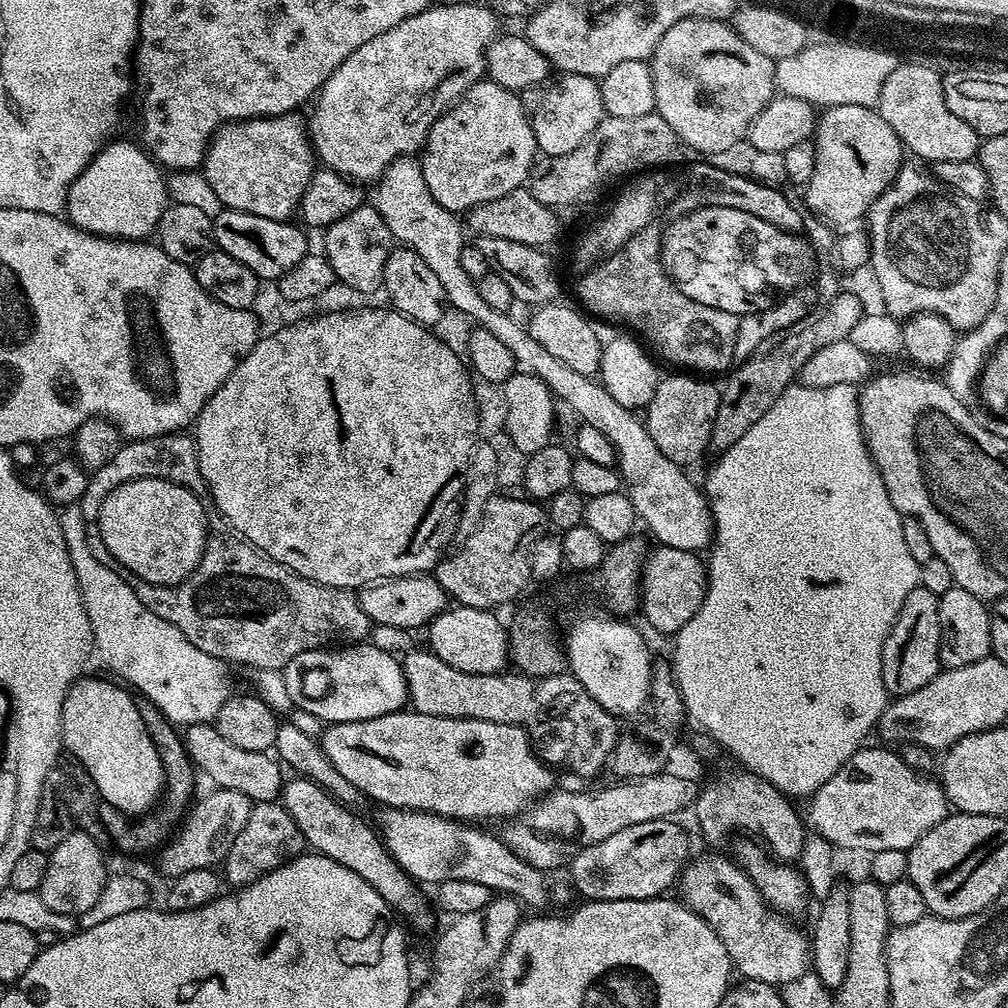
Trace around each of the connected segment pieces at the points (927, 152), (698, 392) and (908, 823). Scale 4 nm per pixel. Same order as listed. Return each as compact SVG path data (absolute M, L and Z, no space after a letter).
M897 63L894 74L890 74L890 78L886 78L886 86L882 86L878 111L882 118L886 118L886 122L890 122L901 145L911 155L913 152L929 162L970 160L980 151L982 138L979 134L966 126L958 114L950 114L950 106L946 106L944 81L936 68Z
M680 374L684 376L668 376L666 375L659 381L653 398L646 407L646 423L648 425L648 433L650 438L654 438L654 446L658 446L658 450L662 450L662 454L666 454L666 458L670 458L670 462L681 466L689 466L704 451L709 451L712 442L712 427L714 426L714 418L718 414L718 406L720 405L721 389L716 388L712 384L707 384L707 379L697 378L692 374Z
M862 746L859 750L854 753L844 763L841 768L834 774L834 778L827 780L824 785L817 790L817 792L812 793L810 799L807 801L808 804L808 816L806 812L806 820L809 825L812 824L814 827L815 835L820 836L823 840L828 840L837 849L844 849L846 847L857 847L859 849L872 850L873 852L881 852L882 850L902 850L907 852L908 849L914 846L914 842L918 842L918 838L922 838L922 834L926 834L926 830L930 830L934 826L938 826L938 822L942 822L950 814L950 805L948 803L948 797L945 796L943 787L939 783L936 784L927 775L916 772L911 769L910 766L906 764L895 751L891 752L891 747L880 746L884 748L868 748L869 746Z

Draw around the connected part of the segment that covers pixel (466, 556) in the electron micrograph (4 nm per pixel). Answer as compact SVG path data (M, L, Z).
M497 494L486 502L482 518L470 534L459 545L453 556L439 561L434 569L438 583L457 605L466 608L499 609L499 604L508 604L527 584L530 546L539 536L545 535L549 527L548 513L539 503L531 499L515 500L512 494Z

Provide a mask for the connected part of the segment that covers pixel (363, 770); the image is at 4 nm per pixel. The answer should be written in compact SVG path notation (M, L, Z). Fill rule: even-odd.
M401 710L369 720L329 724L323 730L322 747L334 770L338 770L350 786L357 788L361 797L368 799L369 796L377 800L377 805L386 808L432 812L435 816L459 822L504 822L519 817L529 805L554 788L553 769L537 758L527 732L517 724L442 718Z

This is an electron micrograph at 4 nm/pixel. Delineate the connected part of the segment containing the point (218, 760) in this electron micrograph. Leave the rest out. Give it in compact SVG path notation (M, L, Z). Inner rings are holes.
M212 722L187 725L183 738L193 765L203 775L205 772L215 787L238 790L238 794L246 794L246 798L257 804L271 804L281 799L281 765L275 759L272 761L268 752L241 750L239 746L233 746L231 742L226 742L226 738L222 738L222 734L218 734L215 723Z

